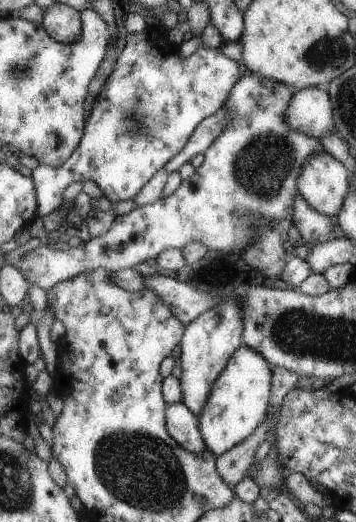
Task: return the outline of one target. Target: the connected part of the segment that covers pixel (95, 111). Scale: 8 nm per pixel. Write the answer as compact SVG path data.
M147 26L141 33L127 36L126 46L119 55L115 70L86 118L86 132L79 148L63 166L38 165L33 171L38 190L39 215L47 216L61 208L63 190L77 182L84 184L95 181L111 202L134 200L153 176L185 148L199 124L224 108L231 91L246 71L242 62L227 58L220 49L203 46L190 57L181 58L177 54L178 48L179 45L173 44L160 27Z

